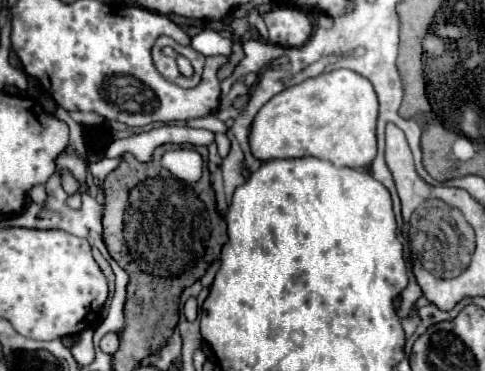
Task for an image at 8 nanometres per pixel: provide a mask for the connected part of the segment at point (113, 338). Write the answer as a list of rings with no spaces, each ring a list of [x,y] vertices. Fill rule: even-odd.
[[[111,332],[111,334],[103,336],[103,340],[101,340],[101,350],[103,350],[105,354],[115,354],[117,348],[119,348],[119,336],[117,336],[117,334]]]

